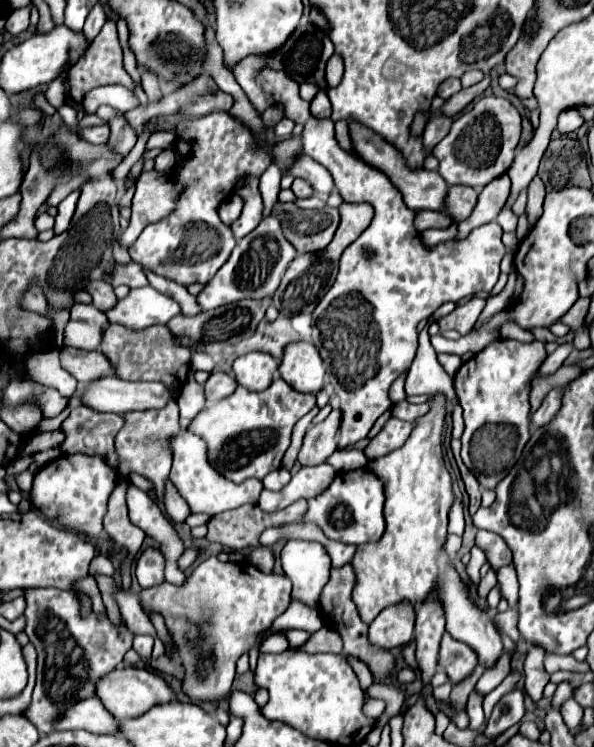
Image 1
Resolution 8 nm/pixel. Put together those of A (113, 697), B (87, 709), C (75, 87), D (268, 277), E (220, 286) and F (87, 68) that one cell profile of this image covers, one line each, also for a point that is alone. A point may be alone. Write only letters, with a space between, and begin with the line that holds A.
A
B
C F
D E

